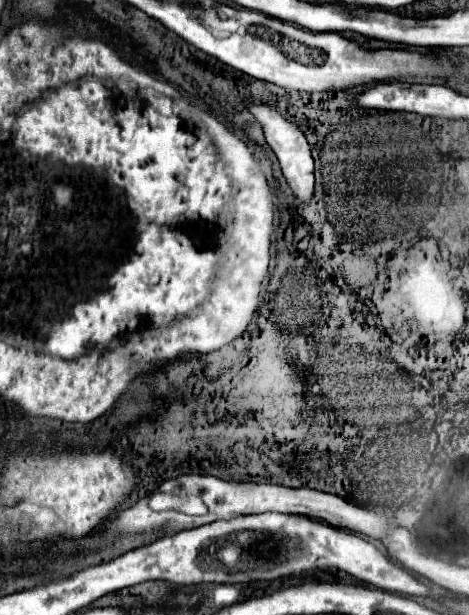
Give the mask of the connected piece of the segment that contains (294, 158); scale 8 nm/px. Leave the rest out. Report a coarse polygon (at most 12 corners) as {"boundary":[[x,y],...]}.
{"boundary":[[248,102],[288,186],[308,204],[314,160],[306,136],[278,110]]}

